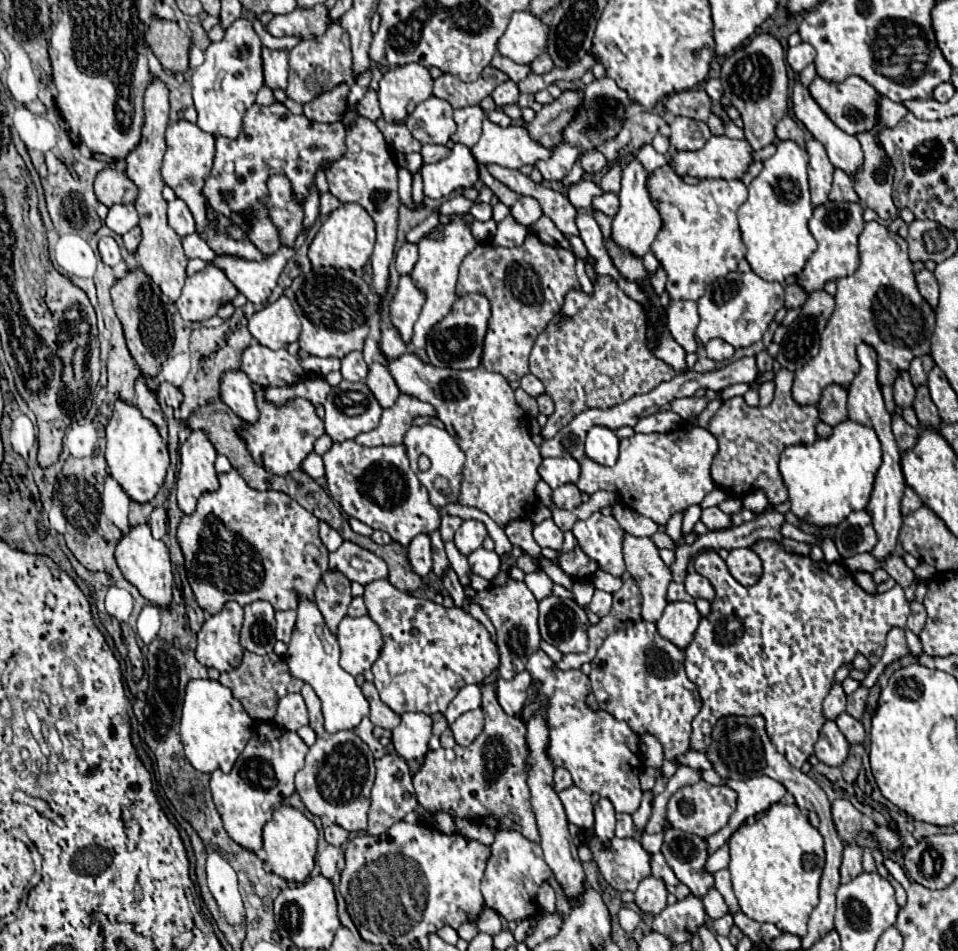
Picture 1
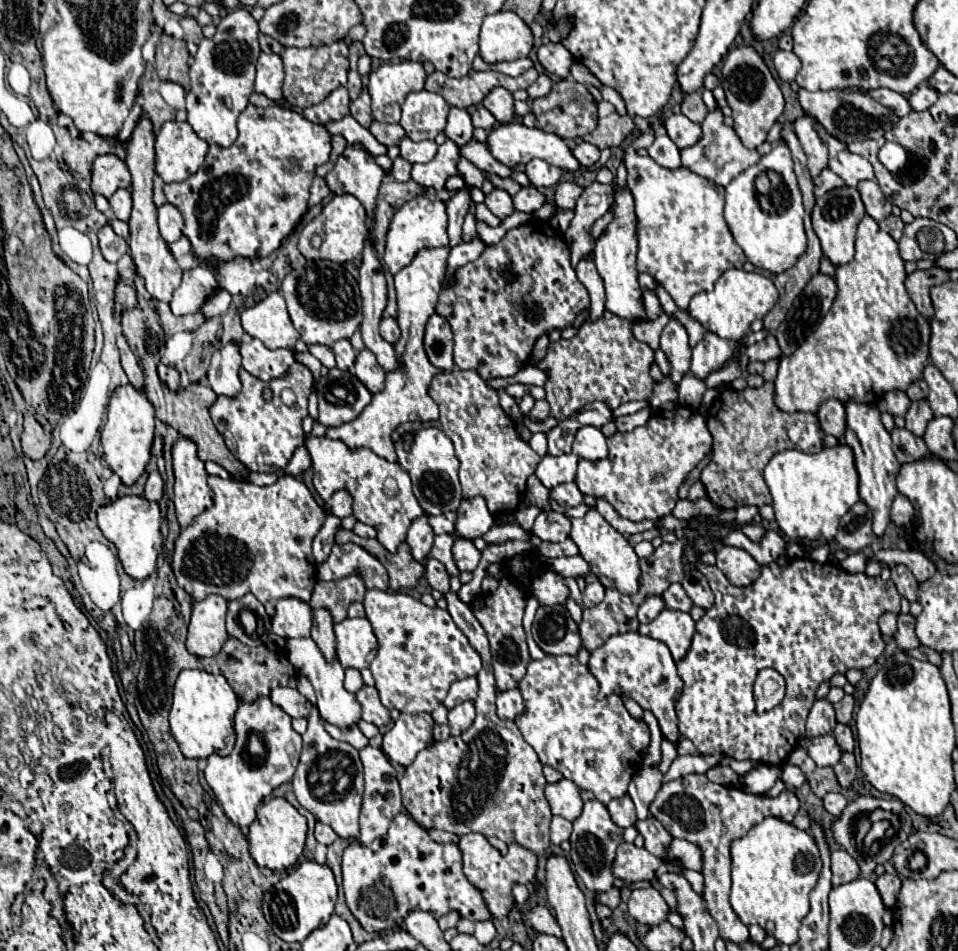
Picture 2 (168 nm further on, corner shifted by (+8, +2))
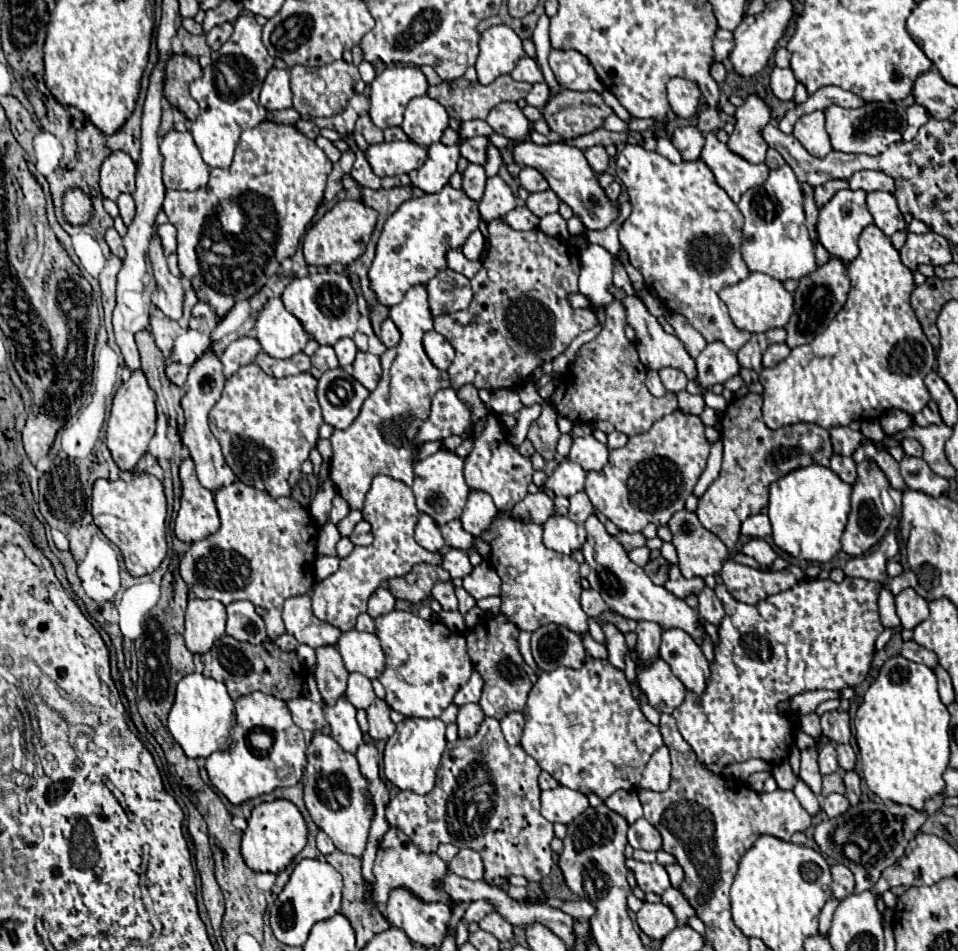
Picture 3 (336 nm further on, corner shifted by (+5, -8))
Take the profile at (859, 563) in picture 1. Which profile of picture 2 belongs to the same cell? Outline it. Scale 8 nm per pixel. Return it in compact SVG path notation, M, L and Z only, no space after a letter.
M904 565L894 567L892 569L892 581L894 581L894 585L896 585L896 589L902 597L906 597L910 603L916 601L918 581L916 581L916 577L912 575L912 571L908 567L904 567Z

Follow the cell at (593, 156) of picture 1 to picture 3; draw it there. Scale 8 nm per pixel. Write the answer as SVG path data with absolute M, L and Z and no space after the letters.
M589 147L587 151L585 151L585 159L587 159L587 163L589 163L589 167L595 171L595 173L603 173L603 171L607 171L607 167L609 167L609 155L605 153L605 149L603 147Z

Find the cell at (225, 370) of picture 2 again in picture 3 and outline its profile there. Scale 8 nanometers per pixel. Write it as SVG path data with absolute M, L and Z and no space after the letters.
M241 337L233 341L219 357L223 363L225 379L229 379L241 367L241 363L251 363L259 351L261 351L261 345L253 337Z

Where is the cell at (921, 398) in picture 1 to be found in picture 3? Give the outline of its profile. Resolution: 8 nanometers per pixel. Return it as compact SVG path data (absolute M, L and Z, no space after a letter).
M903 439L901 445L905 449L905 455L915 455L915 457L923 455L923 447L921 447L921 443L917 439Z

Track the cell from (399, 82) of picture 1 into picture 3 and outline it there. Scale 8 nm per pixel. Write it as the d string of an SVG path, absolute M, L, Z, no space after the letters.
M393 67L385 69L371 83L371 121L379 129L399 127L403 111L413 97L427 95L427 79L419 67Z

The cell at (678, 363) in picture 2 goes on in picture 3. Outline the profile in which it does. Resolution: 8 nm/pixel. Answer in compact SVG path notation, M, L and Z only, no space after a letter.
M665 367L663 371L659 371L659 375L661 375L661 381L663 381L665 389L673 391L673 393L683 391L687 387L687 383L689 383L687 375L683 375L683 371L679 371L675 367Z

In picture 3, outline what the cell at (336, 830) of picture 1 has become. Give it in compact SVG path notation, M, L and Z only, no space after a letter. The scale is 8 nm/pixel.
M321 830L316 836L316 846L318 850L325 856L332 853L336 849L329 836Z

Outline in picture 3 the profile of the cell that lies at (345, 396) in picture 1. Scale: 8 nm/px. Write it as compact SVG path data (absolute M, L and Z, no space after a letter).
M341 367L325 371L319 379L317 399L323 409L323 421L335 429L347 429L367 397L369 391Z

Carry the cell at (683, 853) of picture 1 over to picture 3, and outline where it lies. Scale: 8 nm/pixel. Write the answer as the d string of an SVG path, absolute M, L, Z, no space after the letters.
M637 819L631 827L629 827L629 845L633 849L643 849L643 851L659 851L663 841L659 831L645 819Z

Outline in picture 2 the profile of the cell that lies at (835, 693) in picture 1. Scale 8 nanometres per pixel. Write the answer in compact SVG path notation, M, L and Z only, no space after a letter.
M820 699L814 703L808 721L806 721L806 737L820 737L826 733L832 733L836 727L836 717L834 717L834 709L826 699Z

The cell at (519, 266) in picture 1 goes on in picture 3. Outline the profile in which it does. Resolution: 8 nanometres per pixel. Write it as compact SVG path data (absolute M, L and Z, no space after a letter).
M501 219L489 223L489 241L491 241L489 255L483 267L471 279L473 289L471 305L463 311L435 317L435 331L441 333L455 349L455 359L447 369L451 385L455 389L467 383L487 391L503 387L517 389L531 377L535 367L561 355L577 335L597 325L595 309L591 307L575 309L567 299L571 291L577 291L581 261L579 255L573 253L565 241L547 237L539 229L515 231L507 227Z

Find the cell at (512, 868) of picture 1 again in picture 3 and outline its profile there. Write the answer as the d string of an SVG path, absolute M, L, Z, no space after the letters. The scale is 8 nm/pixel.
M461 849L449 863L449 869L455 871L455 875L465 879L483 879L483 859L475 849Z

